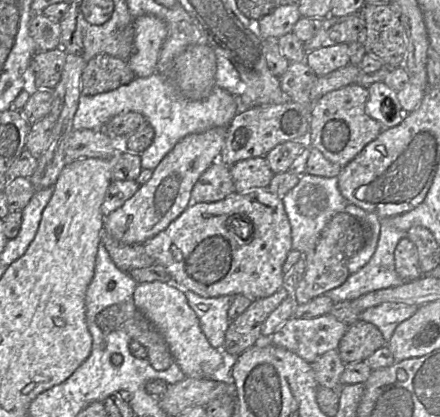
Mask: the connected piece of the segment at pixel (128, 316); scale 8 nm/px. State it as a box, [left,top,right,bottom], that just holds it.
[97,299,174,371]

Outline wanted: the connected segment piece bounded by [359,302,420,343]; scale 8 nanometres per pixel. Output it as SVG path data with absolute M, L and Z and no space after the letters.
M385 302L360 313L359 320L375 325L387 343L396 327L415 314L418 307L404 303Z

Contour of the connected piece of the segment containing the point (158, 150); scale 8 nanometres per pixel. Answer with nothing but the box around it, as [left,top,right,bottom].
[73,73,239,170]

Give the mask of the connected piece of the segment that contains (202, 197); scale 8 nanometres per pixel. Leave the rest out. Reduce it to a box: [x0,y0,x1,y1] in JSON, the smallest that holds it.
[191,160,236,203]

